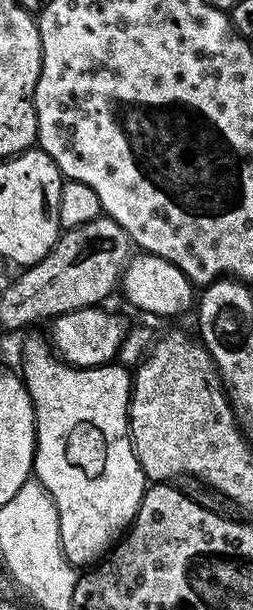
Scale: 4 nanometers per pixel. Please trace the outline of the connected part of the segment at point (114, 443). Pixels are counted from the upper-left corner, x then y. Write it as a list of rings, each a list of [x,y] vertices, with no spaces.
[[[34,334],[23,344],[22,358],[26,363],[20,369],[34,405],[36,441],[32,474],[56,504],[64,556],[75,568],[86,568],[97,563],[121,539],[134,521],[142,493],[148,485],[129,435],[132,374],[125,365],[119,364],[93,366],[91,370],[69,366],[56,356],[43,335],[42,338]]]

